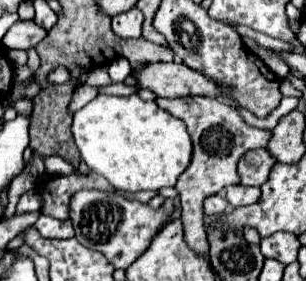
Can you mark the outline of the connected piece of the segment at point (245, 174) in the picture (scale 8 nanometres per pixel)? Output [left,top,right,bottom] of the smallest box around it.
[239,149,277,187]

